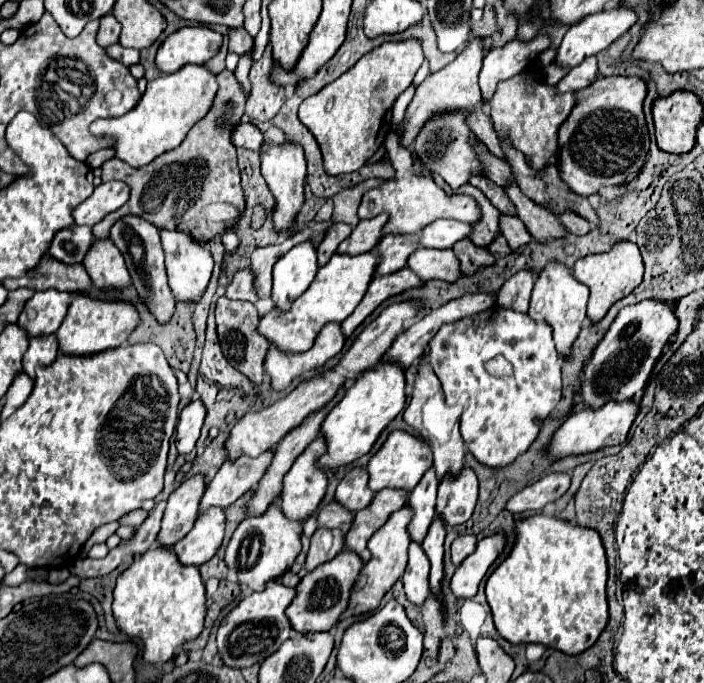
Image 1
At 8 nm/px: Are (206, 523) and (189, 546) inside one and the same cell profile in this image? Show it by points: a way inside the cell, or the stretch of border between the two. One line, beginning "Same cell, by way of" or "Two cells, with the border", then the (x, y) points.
Same cell, by way of (202, 538)

